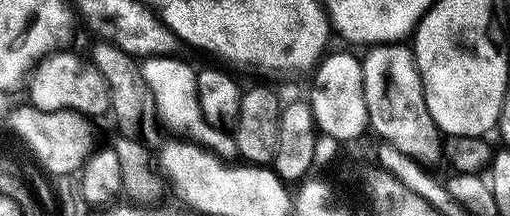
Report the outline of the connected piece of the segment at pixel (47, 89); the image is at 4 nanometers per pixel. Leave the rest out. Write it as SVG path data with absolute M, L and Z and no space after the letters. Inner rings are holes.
M60 49L54 55L48 55L40 63L35 64L35 70L29 76L29 87L31 83L30 106L42 111L76 111L78 115L96 117L106 116L111 110L111 91L107 87L105 77L95 68L94 62L82 59L79 55L70 55L70 50Z

